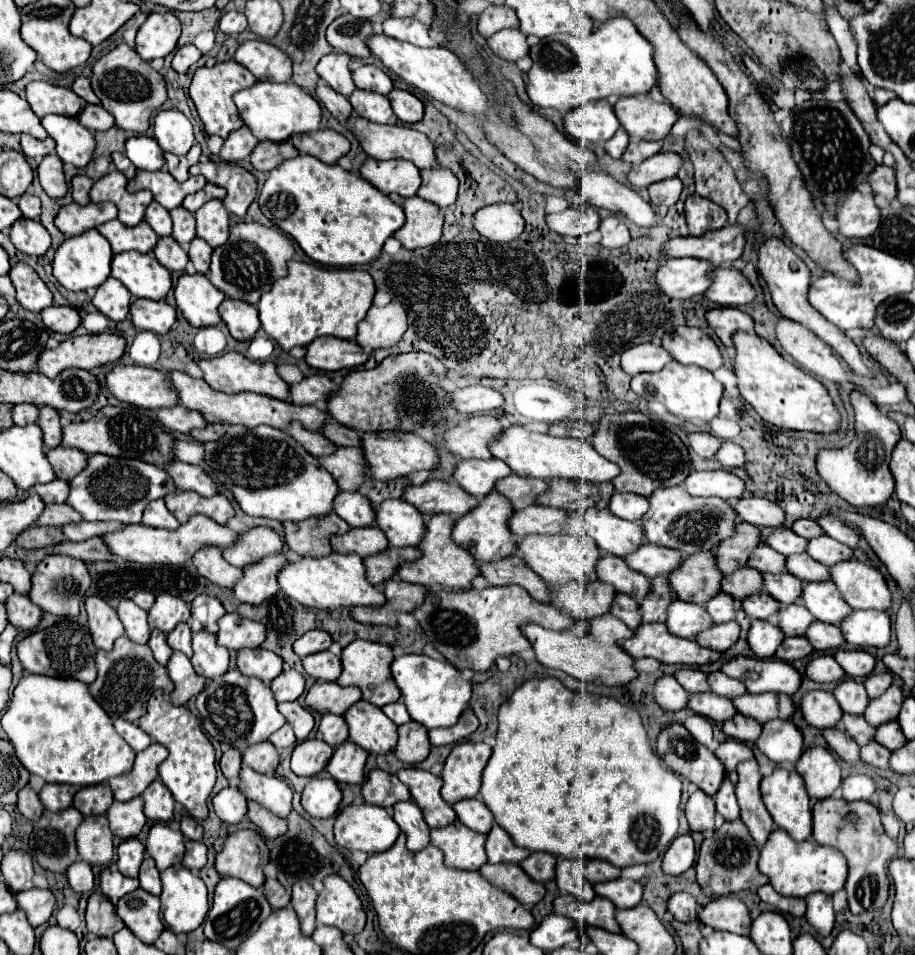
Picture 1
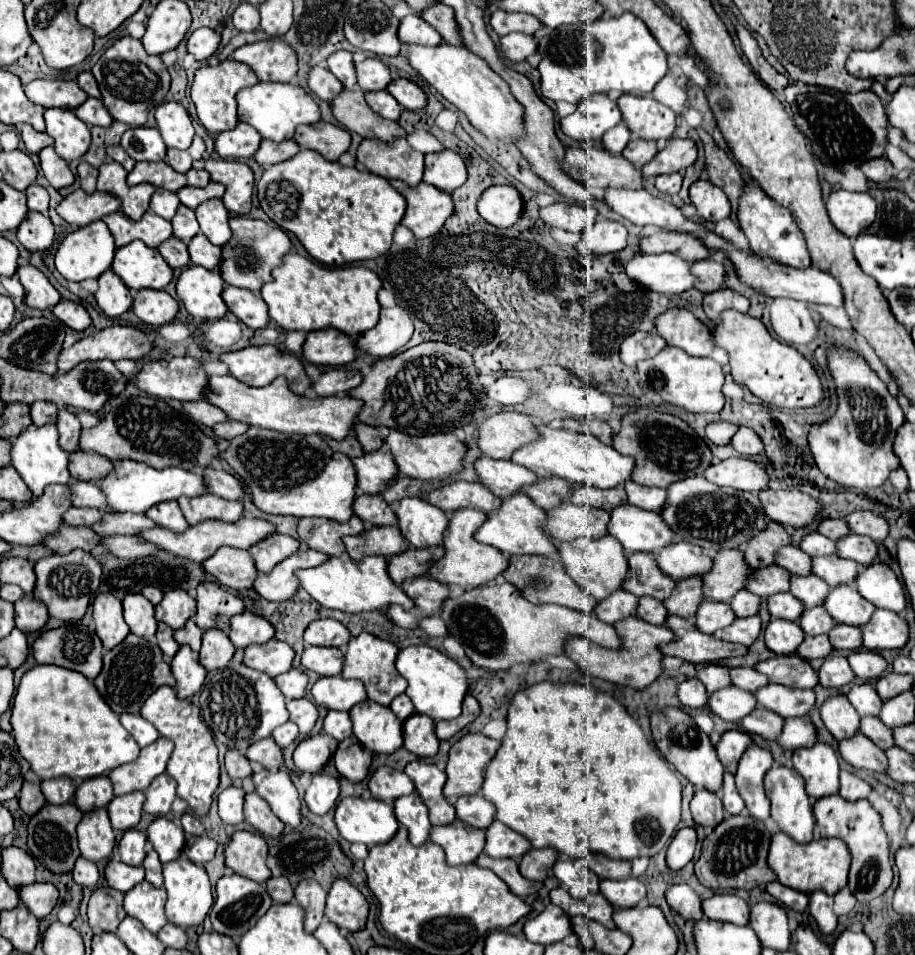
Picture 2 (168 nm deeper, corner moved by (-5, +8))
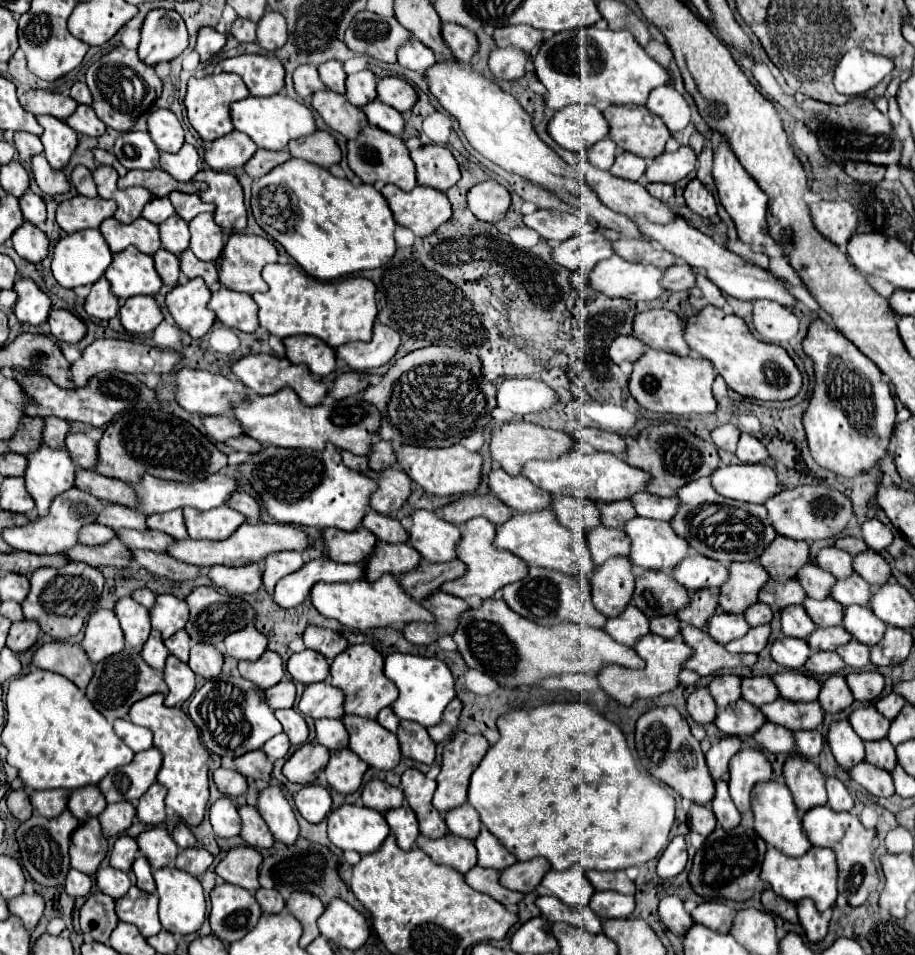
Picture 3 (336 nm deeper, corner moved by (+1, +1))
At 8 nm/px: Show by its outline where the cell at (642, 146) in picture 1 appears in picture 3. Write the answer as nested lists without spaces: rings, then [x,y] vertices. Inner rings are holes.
[[[622,153],[616,157],[614,165],[610,167],[610,173],[620,177],[620,179],[628,179],[628,181],[638,181],[644,175],[646,169],[646,161],[632,155],[632,153]]]

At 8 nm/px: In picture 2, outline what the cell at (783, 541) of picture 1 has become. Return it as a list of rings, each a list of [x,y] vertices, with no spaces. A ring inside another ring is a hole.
[[[810,532],[800,540],[800,550],[804,550],[810,556],[832,554],[834,552],[834,540],[822,536],[820,532]]]

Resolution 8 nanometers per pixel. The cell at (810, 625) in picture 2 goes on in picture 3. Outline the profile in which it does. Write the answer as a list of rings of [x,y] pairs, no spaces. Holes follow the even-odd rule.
[[[818,627],[806,641],[812,651],[836,651],[836,647],[848,643],[850,639],[852,635],[848,635],[844,627],[828,627],[828,629]]]

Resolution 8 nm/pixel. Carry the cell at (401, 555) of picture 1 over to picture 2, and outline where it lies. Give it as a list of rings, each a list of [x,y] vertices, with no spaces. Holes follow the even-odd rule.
[[[442,546],[432,548],[408,548],[388,558],[388,576],[394,584],[402,584],[408,578],[426,574],[426,570],[444,554]]]

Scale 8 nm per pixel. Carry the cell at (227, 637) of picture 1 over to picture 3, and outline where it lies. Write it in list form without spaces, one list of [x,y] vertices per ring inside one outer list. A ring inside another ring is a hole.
[[[248,625],[224,639],[226,655],[236,661],[256,661],[266,651],[266,643],[266,637],[254,625]]]

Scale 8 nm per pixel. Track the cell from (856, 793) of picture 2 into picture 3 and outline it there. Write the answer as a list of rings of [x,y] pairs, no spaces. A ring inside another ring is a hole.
[[[830,777],[826,781],[826,789],[828,789],[828,805],[830,805],[830,809],[834,809],[834,811],[850,811],[854,807],[852,795],[844,787],[844,783],[838,781],[836,777]]]

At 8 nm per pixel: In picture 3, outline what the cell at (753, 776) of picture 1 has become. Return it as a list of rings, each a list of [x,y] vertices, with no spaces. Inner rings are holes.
[[[742,749],[730,763],[730,797],[740,811],[750,811],[750,791],[756,781],[770,781],[772,765],[758,749]]]

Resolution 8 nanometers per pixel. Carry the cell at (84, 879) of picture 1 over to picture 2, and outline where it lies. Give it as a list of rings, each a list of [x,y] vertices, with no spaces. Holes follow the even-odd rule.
[[[78,858],[76,866],[72,870],[72,878],[80,886],[96,886],[100,874],[98,874],[98,868],[94,862],[90,862],[86,858]]]

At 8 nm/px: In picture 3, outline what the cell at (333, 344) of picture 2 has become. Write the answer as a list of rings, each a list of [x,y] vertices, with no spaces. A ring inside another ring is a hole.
[[[314,336],[286,337],[284,347],[286,347],[286,359],[290,359],[290,363],[304,363],[310,367],[314,375],[324,377],[334,371],[336,365],[334,349]]]

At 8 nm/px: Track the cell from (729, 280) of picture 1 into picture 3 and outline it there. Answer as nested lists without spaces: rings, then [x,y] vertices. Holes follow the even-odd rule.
[[[676,263],[664,269],[660,283],[666,291],[688,291],[696,285],[696,277],[692,267],[688,267],[686,263]]]

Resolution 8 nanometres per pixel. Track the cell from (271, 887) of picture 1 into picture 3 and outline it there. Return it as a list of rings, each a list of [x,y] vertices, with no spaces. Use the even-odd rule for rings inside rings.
[[[258,889],[256,899],[262,907],[262,913],[280,913],[284,909],[284,899],[276,889]]]

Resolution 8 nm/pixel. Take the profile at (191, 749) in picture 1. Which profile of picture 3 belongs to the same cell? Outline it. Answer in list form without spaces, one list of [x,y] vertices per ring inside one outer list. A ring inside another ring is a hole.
[[[154,693],[136,701],[130,709],[130,721],[144,725],[154,733],[154,747],[162,753],[162,767],[158,771],[158,783],[166,787],[166,807],[174,809],[188,825],[200,825],[208,803],[208,763],[210,753],[202,745],[200,735],[192,719],[180,707],[166,707],[164,695]]]

